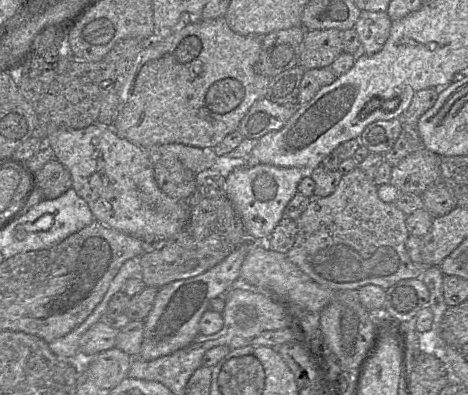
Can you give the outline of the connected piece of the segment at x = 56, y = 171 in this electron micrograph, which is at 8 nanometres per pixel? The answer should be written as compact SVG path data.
M53 158L37 172L37 187L42 191L44 199L56 199L72 187L71 175Z

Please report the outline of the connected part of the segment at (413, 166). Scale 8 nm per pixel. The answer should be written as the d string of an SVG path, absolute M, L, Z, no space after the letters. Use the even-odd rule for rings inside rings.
M422 147L418 151L402 159L392 168L390 183L401 193L422 194L428 186L440 180L441 156Z

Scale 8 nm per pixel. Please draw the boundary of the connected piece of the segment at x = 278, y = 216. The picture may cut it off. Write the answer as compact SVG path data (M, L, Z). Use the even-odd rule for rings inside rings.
M257 163L236 168L225 177L225 196L238 213L247 238L254 242L265 242L283 218L283 211L297 193L297 186L304 174L305 171L298 167Z

